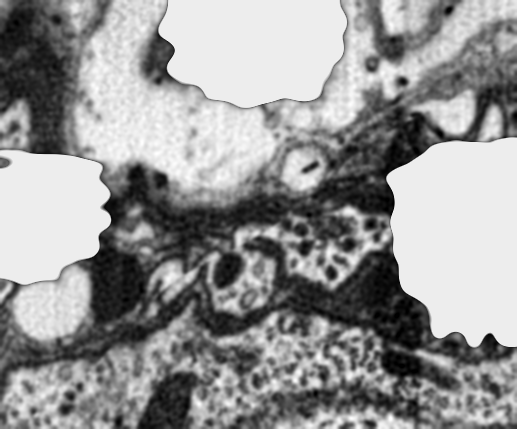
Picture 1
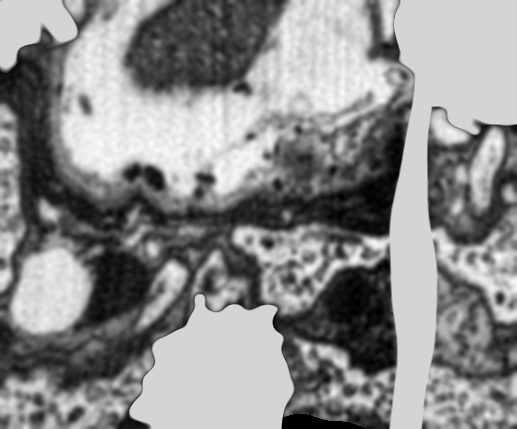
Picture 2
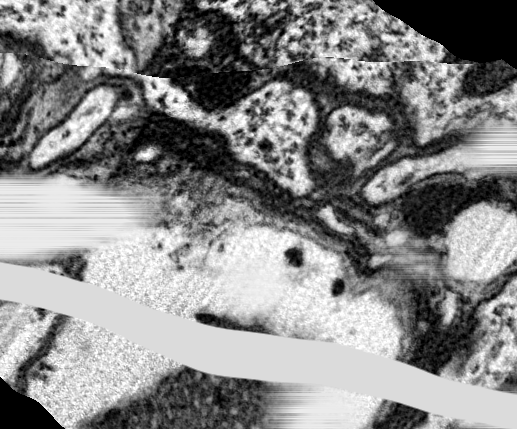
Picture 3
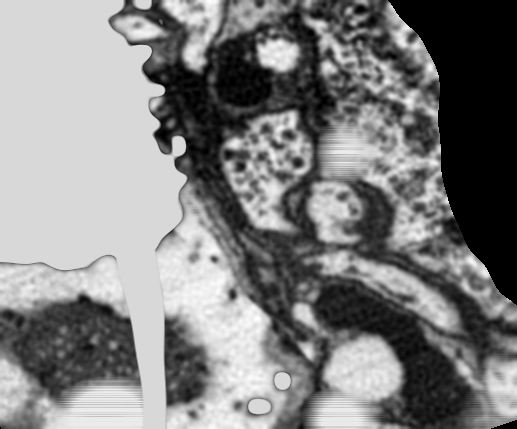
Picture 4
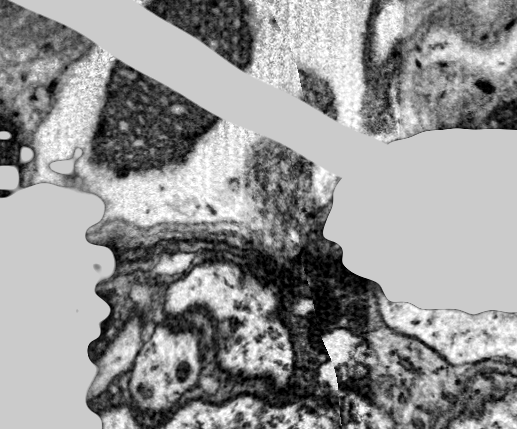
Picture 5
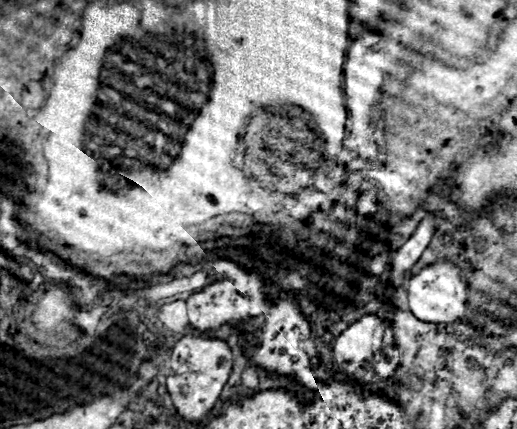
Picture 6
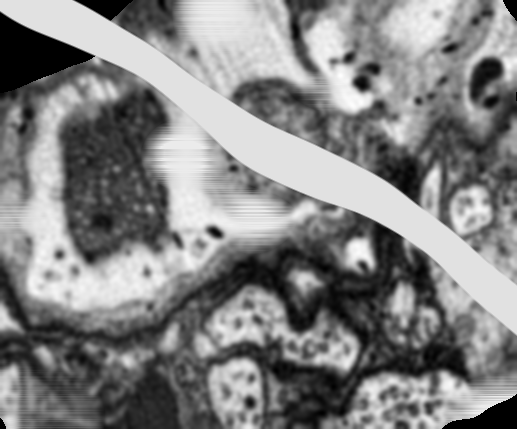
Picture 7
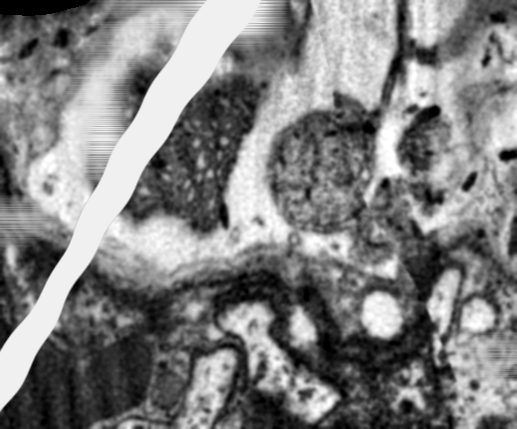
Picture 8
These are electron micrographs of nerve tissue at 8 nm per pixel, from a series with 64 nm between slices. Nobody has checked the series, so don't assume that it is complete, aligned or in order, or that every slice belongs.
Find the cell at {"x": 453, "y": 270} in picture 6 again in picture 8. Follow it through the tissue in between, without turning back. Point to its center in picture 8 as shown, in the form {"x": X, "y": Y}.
{"x": 478, "y": 317}

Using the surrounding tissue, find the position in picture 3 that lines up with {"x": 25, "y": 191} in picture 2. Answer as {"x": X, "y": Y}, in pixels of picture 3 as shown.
{"x": 447, "y": 343}

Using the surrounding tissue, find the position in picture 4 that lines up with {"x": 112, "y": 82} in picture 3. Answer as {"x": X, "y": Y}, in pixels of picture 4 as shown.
{"x": 151, "y": 20}

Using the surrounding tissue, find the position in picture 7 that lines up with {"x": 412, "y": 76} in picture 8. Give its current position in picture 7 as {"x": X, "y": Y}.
{"x": 317, "y": 35}

